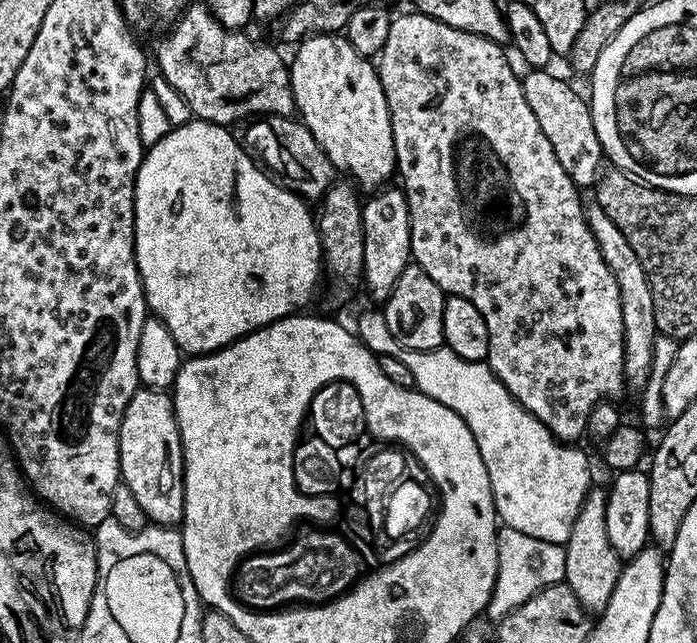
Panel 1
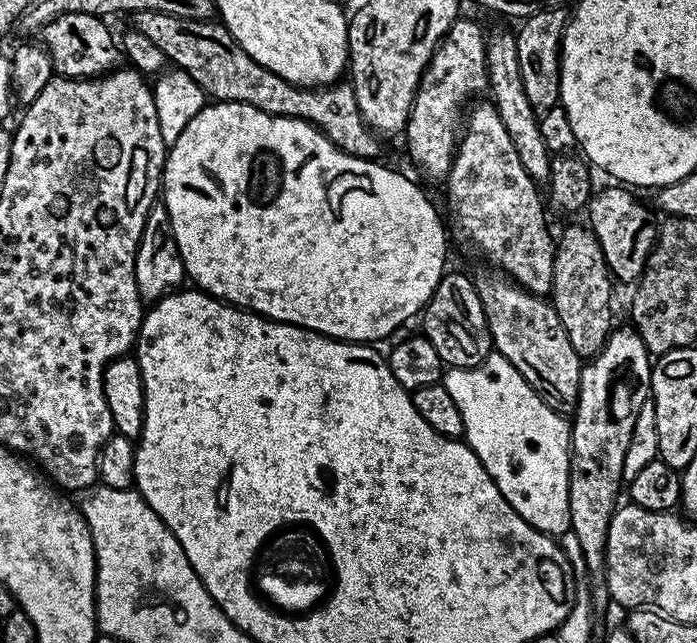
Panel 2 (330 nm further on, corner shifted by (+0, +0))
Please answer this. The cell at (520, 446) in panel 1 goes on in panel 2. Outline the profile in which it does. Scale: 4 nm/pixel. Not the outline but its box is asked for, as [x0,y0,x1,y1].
[442,354,572,538]

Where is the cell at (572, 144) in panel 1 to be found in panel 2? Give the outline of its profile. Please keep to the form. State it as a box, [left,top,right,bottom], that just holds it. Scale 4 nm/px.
[586,186,658,281]

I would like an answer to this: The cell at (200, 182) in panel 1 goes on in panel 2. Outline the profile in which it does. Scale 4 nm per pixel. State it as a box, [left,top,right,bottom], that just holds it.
[162,100,448,342]

